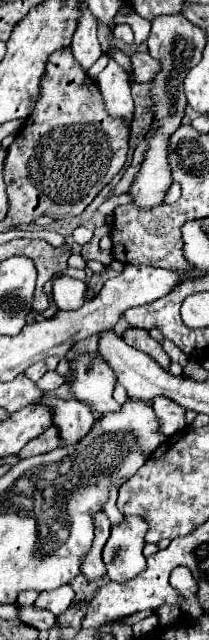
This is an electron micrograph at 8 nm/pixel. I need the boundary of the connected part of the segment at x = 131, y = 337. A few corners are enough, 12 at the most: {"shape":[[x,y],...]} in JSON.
{"shape":[[129,327],[123,341],[151,355],[163,369],[171,359],[145,329]]}

